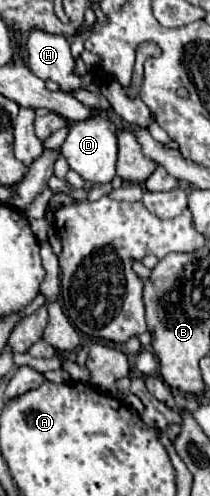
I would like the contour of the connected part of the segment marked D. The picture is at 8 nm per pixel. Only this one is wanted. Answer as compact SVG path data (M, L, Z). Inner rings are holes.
M94 113L88 121L78 121L70 125L68 137L62 145L62 157L68 161L70 169L76 171L84 181L92 183L110 183L116 177L116 125L102 113Z

